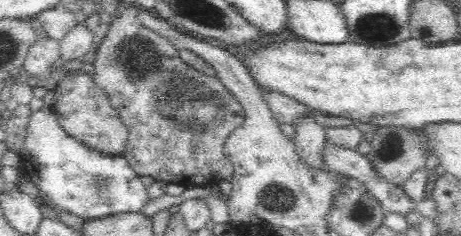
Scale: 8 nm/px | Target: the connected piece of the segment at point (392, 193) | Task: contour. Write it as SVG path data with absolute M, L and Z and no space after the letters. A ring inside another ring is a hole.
M327 144L323 158L329 171L336 170L356 178L372 196L382 203L385 211L400 214L400 216L408 216L410 212L418 211L417 202L406 194L404 187L382 177L373 168L373 164L369 162L366 155Z

